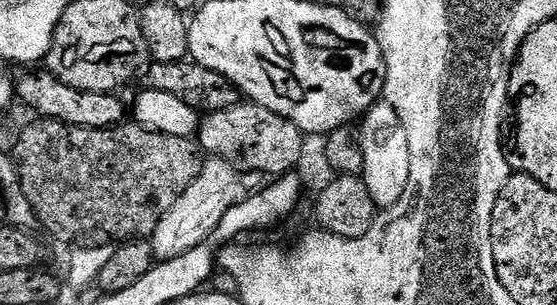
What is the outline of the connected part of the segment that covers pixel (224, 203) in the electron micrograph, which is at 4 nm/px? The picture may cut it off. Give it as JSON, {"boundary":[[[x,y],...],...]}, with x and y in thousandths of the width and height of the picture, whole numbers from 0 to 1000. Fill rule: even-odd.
{"boundary":[[[370,521],[363,534],[357,584],[350,584],[350,597],[343,597],[343,610],[329,623],[321,662],[314,662],[314,675],[307,675],[300,702],[293,702],[293,728],[285,728],[285,741],[275,757],[271,797],[276,843],[284,856],[321,846],[321,833],[336,833],[336,820],[370,797],[370,764],[366,774],[364,764],[354,761],[354,734],[388,741],[400,728],[400,702],[408,702],[415,675],[422,675],[436,652],[431,584],[434,587],[427,554],[411,528]]]}

